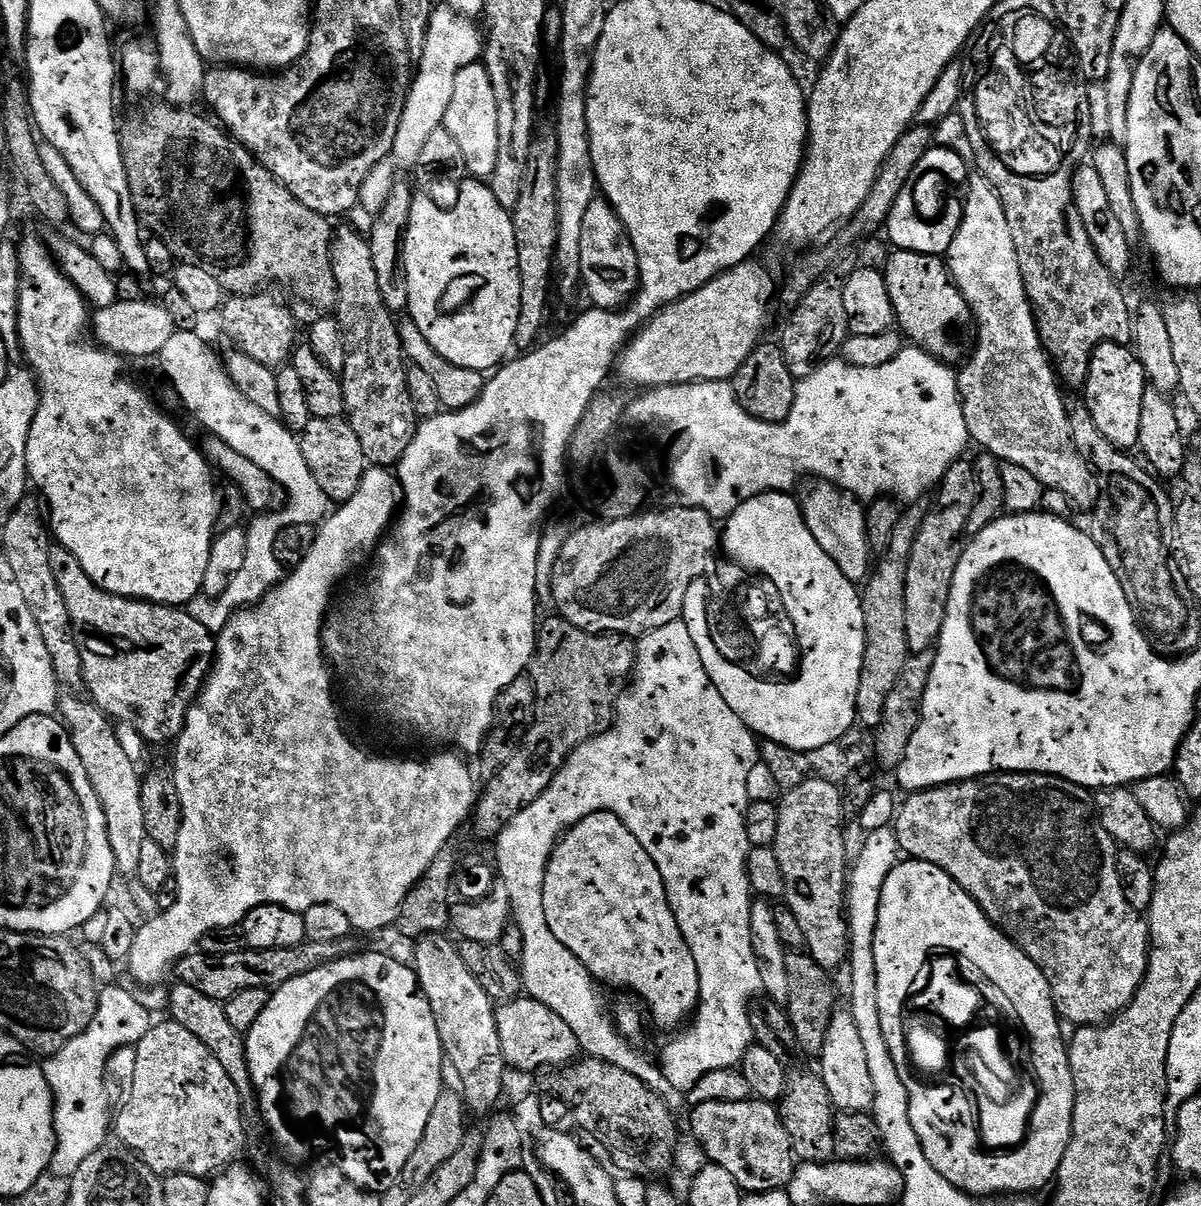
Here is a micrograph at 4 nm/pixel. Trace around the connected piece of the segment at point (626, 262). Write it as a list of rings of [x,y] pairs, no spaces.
[[[598,198],[590,202],[582,221],[582,258],[580,259],[582,288],[588,291],[600,310],[620,310],[636,295],[640,286],[640,267],[626,226],[618,218],[609,200]]]

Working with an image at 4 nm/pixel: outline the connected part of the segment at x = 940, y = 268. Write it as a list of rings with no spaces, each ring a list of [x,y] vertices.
[[[896,250],[889,255],[888,264],[882,271],[886,278],[886,290],[890,290],[890,302],[894,306],[899,331],[915,347],[921,348],[923,352],[929,352],[936,360],[941,360],[949,366],[963,365],[974,347],[973,340],[978,329],[976,318],[972,315],[972,308],[953,282],[947,263],[938,256]]]

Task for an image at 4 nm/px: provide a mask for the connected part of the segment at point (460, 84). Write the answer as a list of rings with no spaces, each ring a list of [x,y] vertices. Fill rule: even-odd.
[[[477,62],[466,66],[454,84],[454,98],[450,98],[450,110],[446,110],[443,128],[454,134],[462,149],[464,168],[472,178],[491,178],[498,166],[498,98],[492,75]]]

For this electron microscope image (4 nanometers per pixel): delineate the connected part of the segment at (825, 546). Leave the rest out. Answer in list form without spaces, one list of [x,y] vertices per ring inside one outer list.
[[[808,482],[804,493],[799,493],[798,496],[806,526],[810,526],[810,534],[818,538],[818,546],[822,546],[822,550],[826,550],[830,558],[834,558],[838,570],[842,570],[846,578],[864,582],[874,568],[874,549],[868,537],[868,513],[865,505],[860,505],[856,498],[845,488],[823,482]]]

